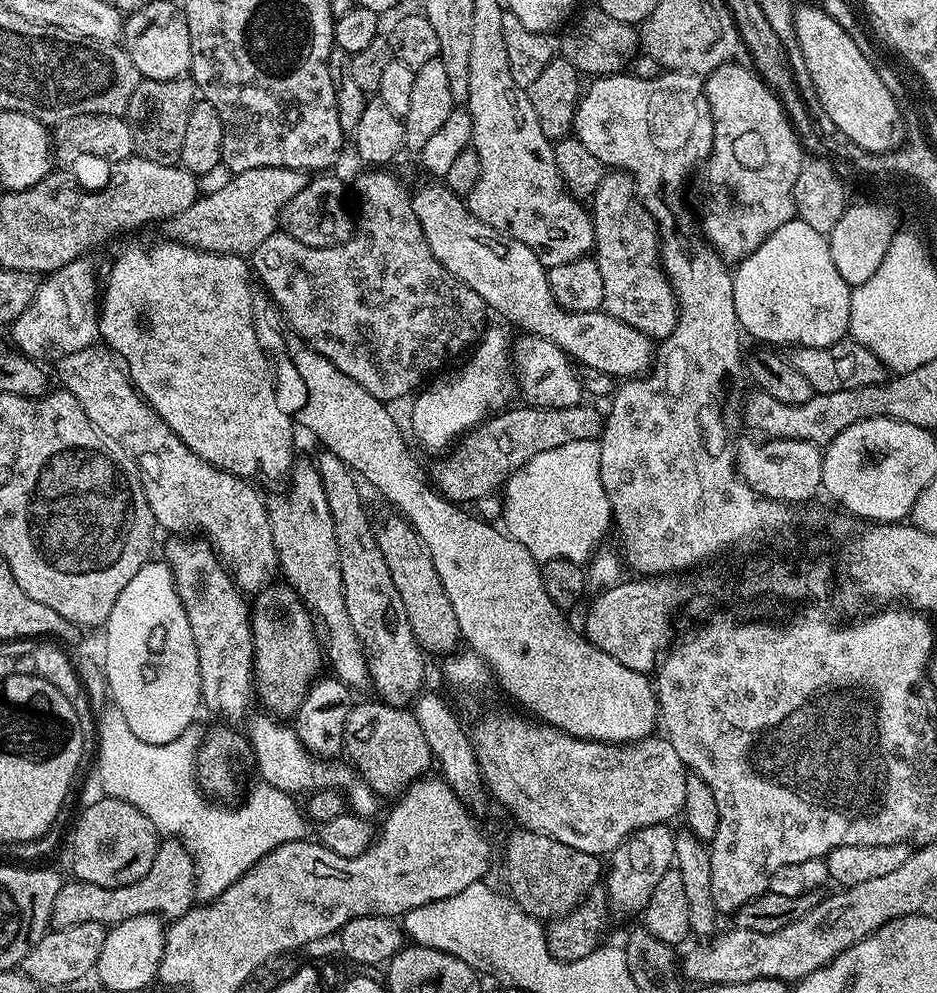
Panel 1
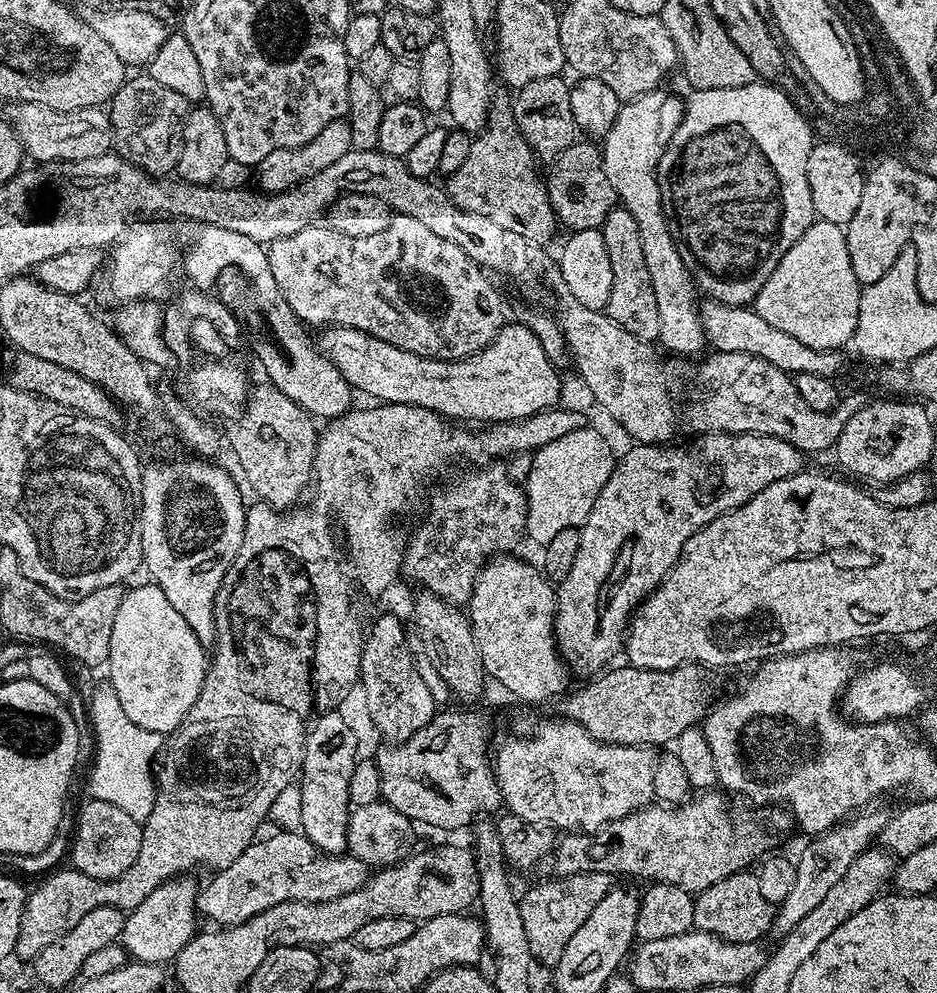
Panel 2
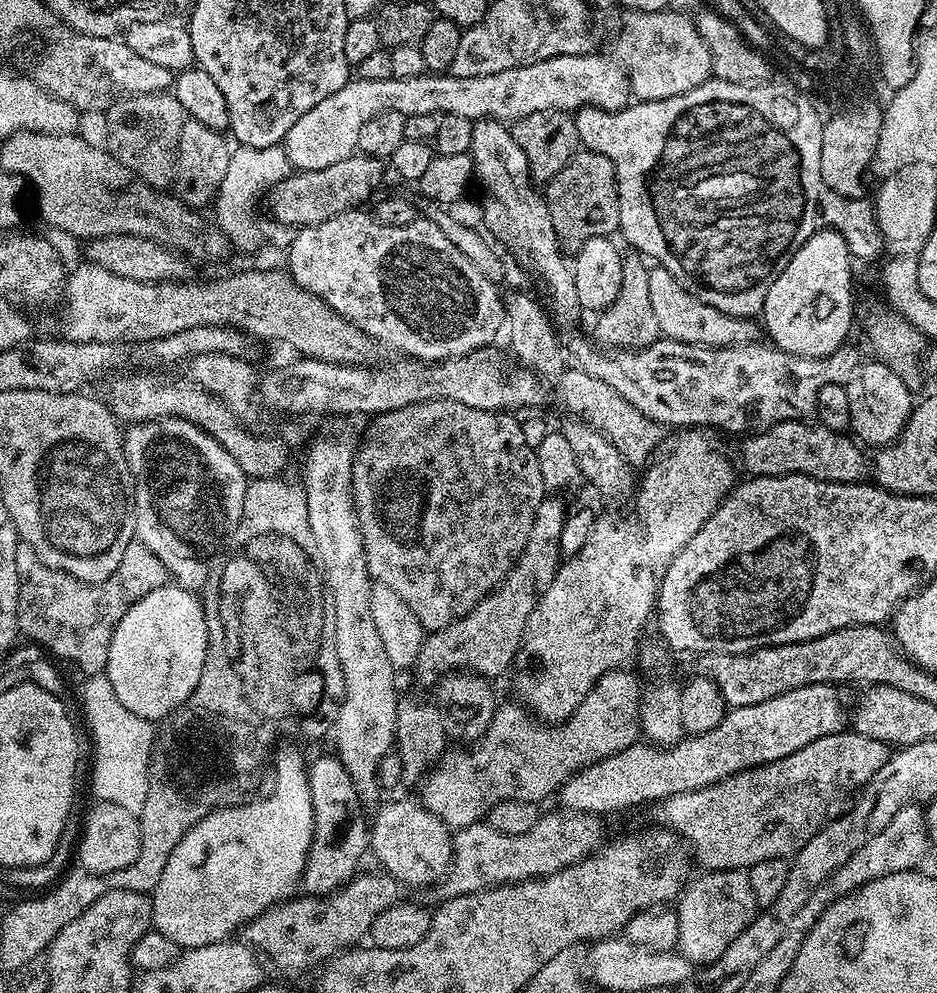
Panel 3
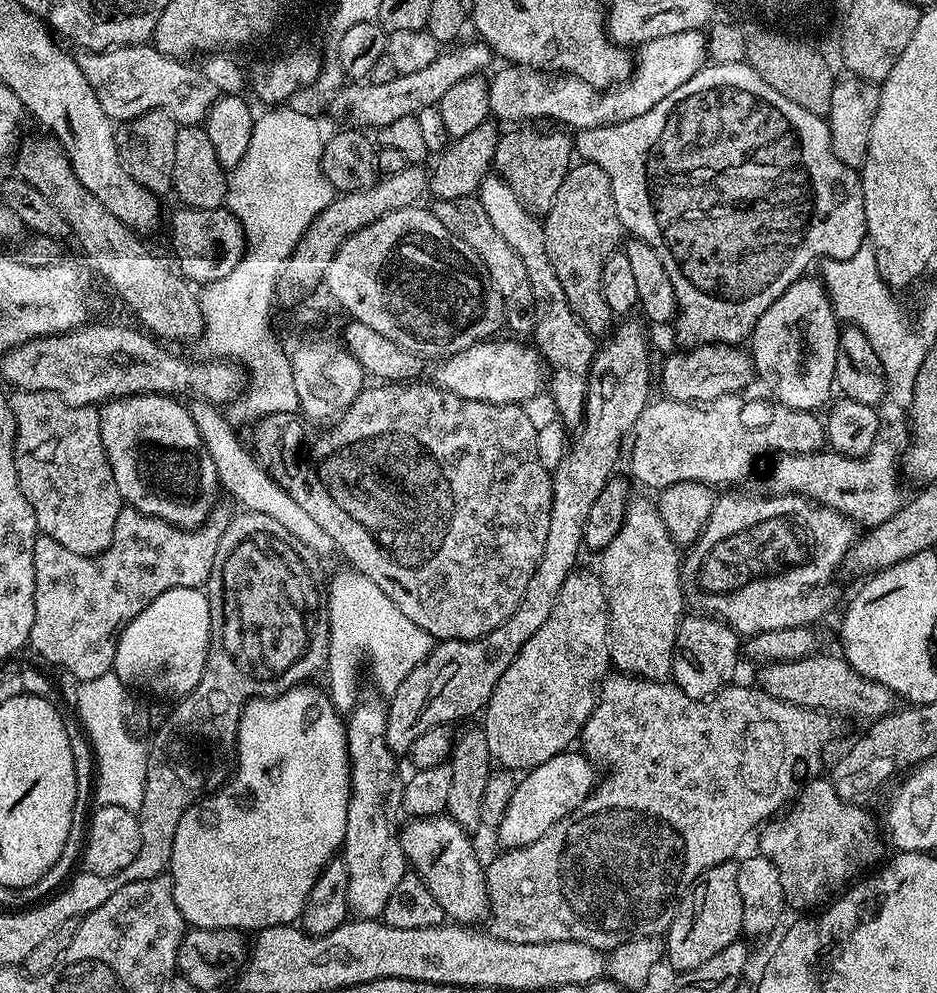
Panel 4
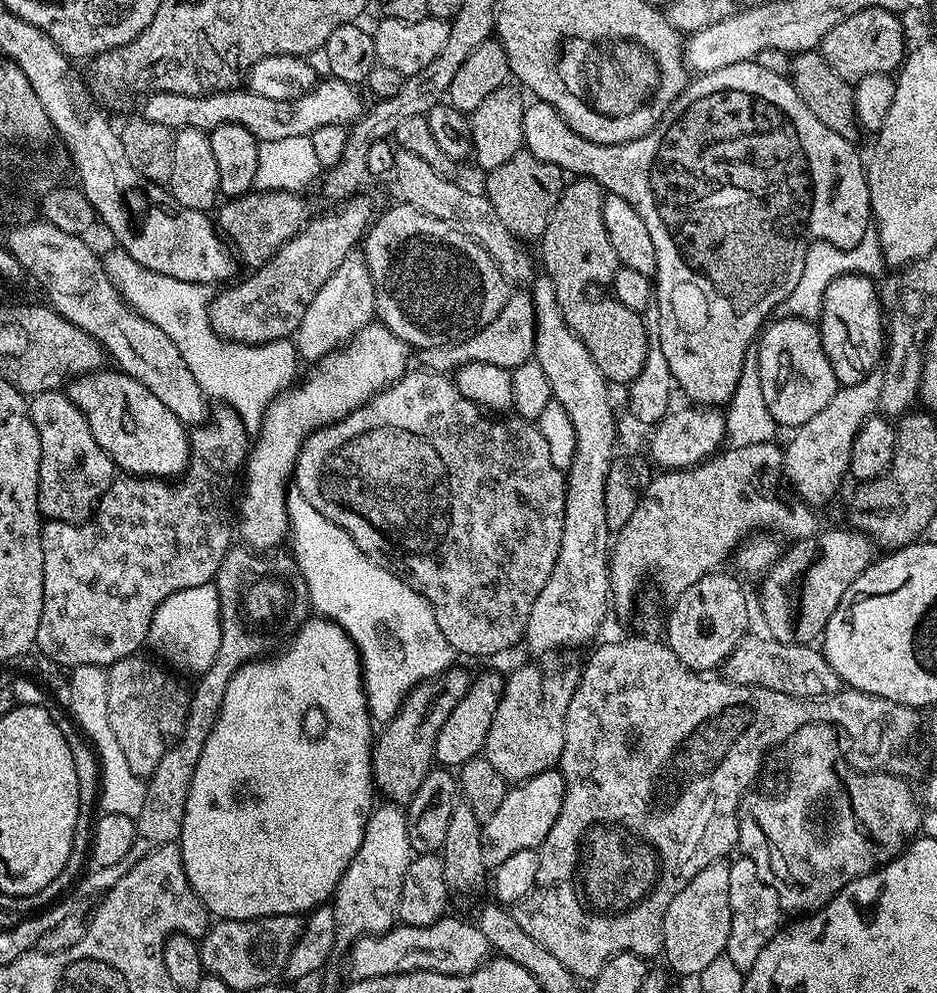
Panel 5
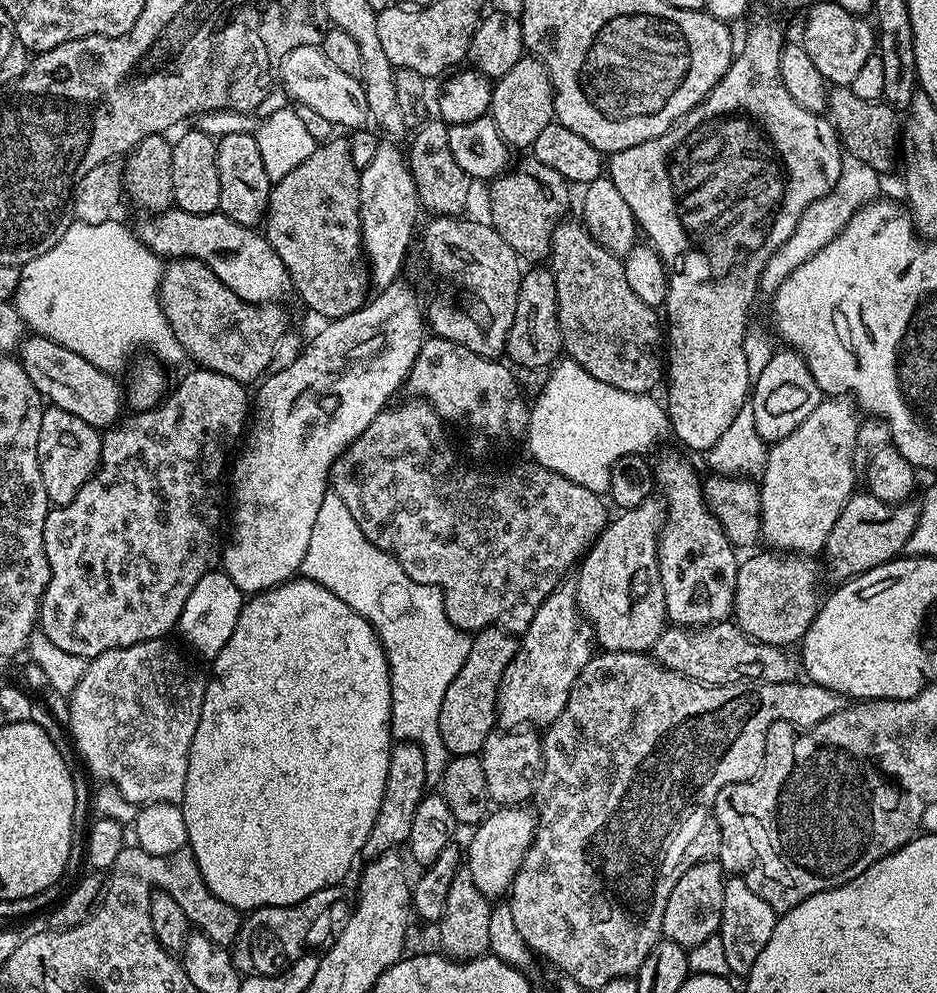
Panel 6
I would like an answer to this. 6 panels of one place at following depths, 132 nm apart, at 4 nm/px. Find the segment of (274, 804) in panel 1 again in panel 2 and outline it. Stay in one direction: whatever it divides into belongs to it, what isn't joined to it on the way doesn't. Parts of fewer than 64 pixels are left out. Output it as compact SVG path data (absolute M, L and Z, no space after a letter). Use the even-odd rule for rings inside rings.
M107 678L96 683L94 696L87 705L94 737L94 763L88 776L87 795L110 802L110 806L118 806L118 810L130 814L130 818L143 822L150 818L156 797L154 761L160 755L161 733L142 730L142 726L130 722L126 710L122 710L122 702L118 702L118 690L114 690L112 681Z

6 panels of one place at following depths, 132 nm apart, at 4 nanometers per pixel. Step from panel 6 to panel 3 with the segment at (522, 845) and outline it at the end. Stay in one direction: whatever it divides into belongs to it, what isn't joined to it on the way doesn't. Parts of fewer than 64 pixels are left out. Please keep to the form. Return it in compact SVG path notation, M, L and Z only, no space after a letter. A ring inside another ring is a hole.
M811 684L798 690L786 690L786 694L770 698L766 702L758 702L754 706L742 706L725 711L722 722L714 730L689 735L679 744L657 747L651 742L637 742L626 750L613 756L602 758L600 763L583 768L581 772L564 781L564 804L572 814L601 814L600 812L616 812L619 808L636 808L639 804L648 804L651 800L663 802L674 794L693 792L705 788L742 772L745 768L758 768L761 764L769 764L775 760L794 754L794 750L802 750L802 746L810 746L818 738L826 734L845 731L846 712L840 709L840 700L836 697L837 689L830 684Z

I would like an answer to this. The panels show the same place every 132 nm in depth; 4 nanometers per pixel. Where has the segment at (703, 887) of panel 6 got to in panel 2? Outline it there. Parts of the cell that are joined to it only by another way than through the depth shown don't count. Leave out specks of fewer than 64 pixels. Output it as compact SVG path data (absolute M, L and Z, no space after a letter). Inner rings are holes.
M745 870L727 876L722 882L714 882L714 886L698 893L693 906L693 925L699 931L709 932L726 942L755 944L771 933L773 915L774 905L762 898L758 878Z

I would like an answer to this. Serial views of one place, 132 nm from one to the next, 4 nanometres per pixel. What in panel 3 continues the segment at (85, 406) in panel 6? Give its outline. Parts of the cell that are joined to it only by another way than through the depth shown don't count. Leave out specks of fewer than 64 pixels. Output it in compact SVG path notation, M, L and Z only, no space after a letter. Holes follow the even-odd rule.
M176 416L131 425L124 432L124 453L136 497L136 540L166 565L171 579L179 587L203 589L210 565L221 555L228 537L242 518L249 477L213 436Z

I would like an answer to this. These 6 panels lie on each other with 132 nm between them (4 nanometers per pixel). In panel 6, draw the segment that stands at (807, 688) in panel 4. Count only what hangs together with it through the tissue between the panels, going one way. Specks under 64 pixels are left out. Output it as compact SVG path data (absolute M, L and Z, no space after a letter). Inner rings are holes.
M735 623L709 624L707 628L668 626L650 649L662 666L700 684L791 684L797 679L798 660L778 644L751 640Z

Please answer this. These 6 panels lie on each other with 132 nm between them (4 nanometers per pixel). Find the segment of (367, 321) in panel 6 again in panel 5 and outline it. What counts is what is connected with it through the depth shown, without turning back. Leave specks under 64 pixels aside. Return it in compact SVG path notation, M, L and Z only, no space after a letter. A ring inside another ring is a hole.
M373 322L358 330L342 348L311 365L304 381L280 393L266 410L258 433L260 445L251 449L242 468L244 497L238 500L238 536L253 550L276 550L289 535L286 485L293 479L304 440L318 428L349 416L381 390L409 371L409 345L384 324Z

